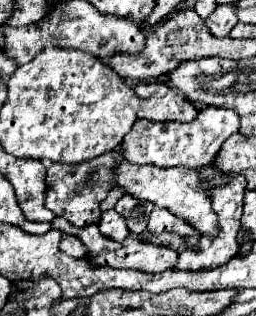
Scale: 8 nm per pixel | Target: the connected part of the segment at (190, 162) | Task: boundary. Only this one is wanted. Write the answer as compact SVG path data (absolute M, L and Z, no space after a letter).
M206 107L190 123L154 123L138 119L130 133L124 137L124 157L138 165L158 165L158 167L190 167L200 169L214 161L222 143L236 133L240 119L236 111Z

